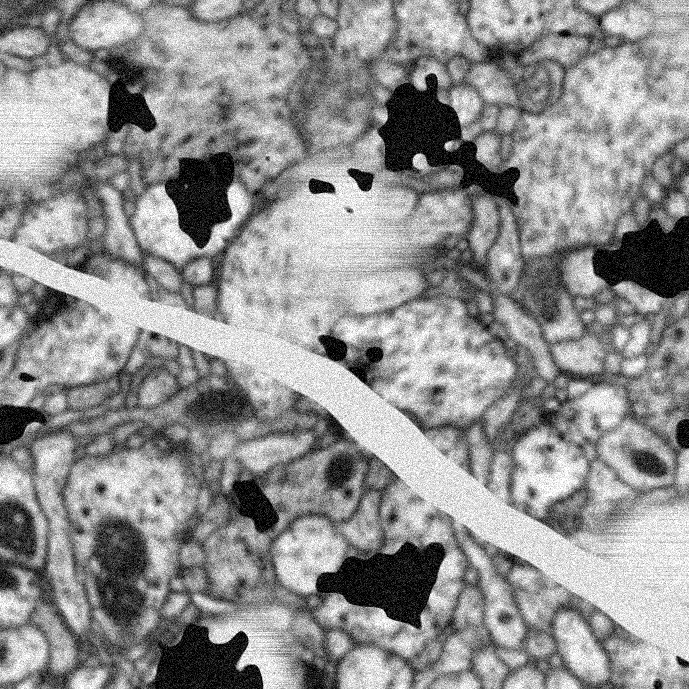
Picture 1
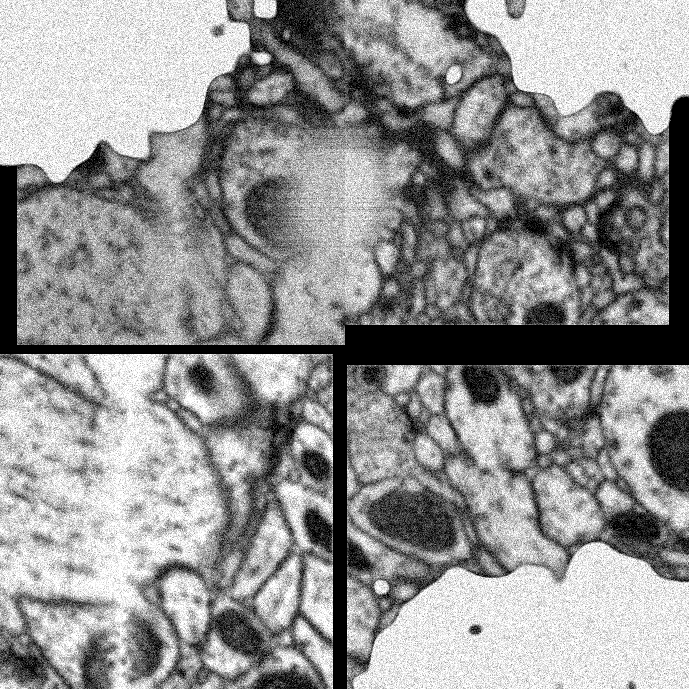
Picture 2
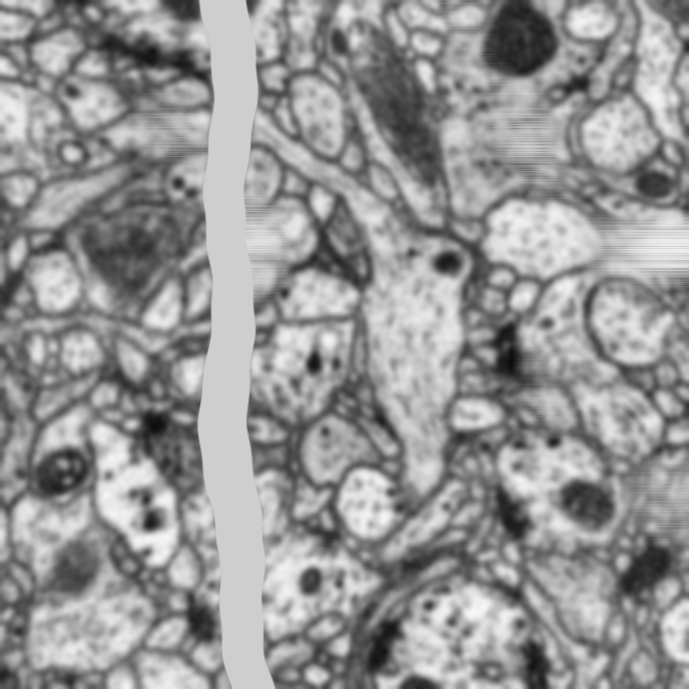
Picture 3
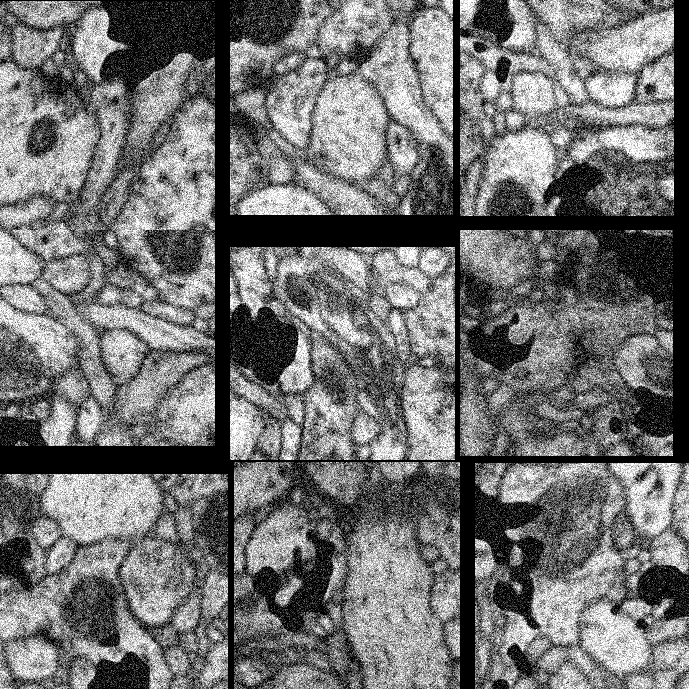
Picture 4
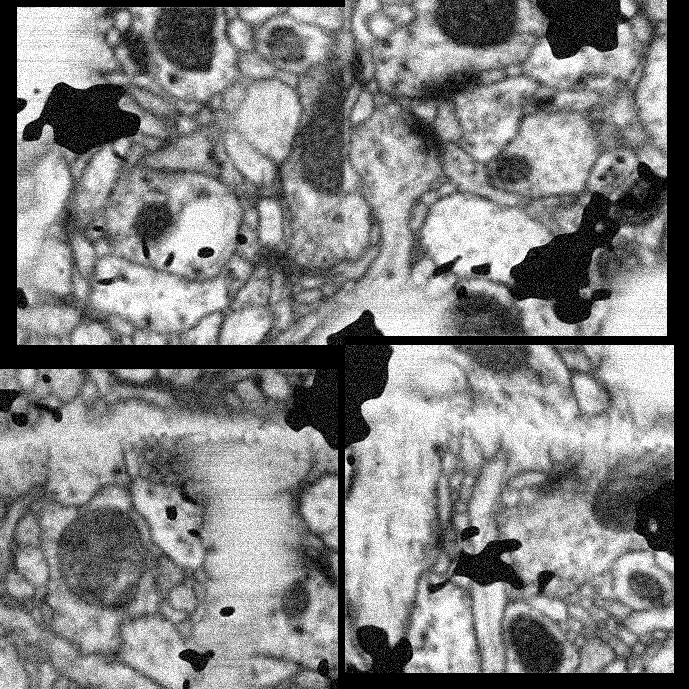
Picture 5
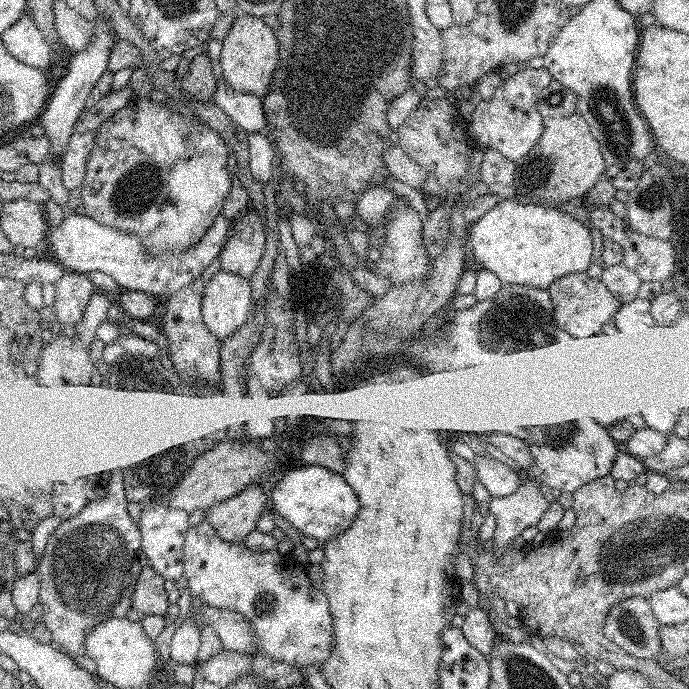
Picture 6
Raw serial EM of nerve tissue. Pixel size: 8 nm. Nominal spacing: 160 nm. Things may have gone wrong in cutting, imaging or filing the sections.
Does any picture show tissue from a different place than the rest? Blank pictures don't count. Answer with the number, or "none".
2

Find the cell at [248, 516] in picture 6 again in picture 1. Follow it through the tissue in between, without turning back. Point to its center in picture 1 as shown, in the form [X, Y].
[363, 529]

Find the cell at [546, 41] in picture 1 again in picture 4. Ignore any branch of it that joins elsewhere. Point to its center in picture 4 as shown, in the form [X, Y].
[123, 351]

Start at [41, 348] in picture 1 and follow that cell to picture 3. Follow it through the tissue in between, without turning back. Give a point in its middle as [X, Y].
[632, 326]

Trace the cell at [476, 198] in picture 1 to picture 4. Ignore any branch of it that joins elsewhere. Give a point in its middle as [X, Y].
[658, 83]

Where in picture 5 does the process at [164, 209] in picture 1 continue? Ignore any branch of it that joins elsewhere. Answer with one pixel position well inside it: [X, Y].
[472, 237]

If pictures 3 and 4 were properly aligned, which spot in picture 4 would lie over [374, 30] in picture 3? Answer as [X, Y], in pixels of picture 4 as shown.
[345, 279]

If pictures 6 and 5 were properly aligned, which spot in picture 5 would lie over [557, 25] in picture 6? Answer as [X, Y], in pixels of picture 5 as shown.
[536, 35]

